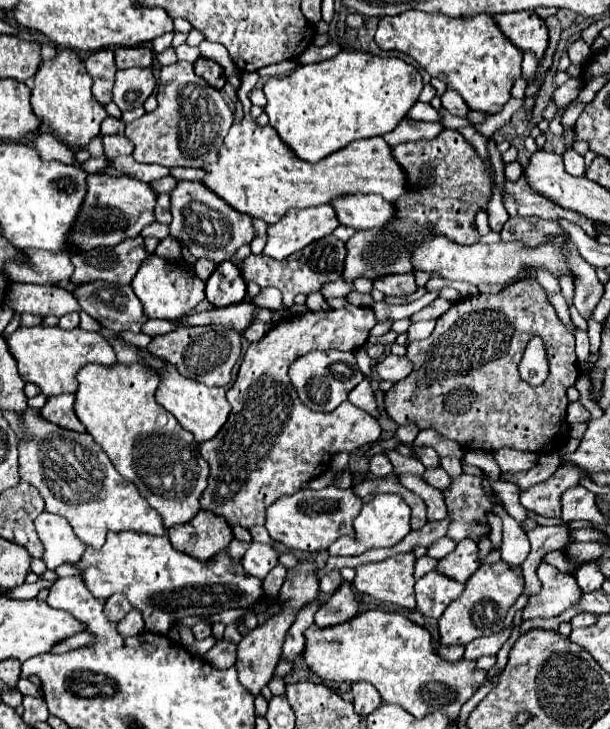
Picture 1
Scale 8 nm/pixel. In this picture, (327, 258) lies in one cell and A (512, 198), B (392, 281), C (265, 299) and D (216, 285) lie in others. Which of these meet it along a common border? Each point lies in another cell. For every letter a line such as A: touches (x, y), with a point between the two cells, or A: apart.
A: apart
B: apart
C: touches (280, 293)
D: touches (240, 274)

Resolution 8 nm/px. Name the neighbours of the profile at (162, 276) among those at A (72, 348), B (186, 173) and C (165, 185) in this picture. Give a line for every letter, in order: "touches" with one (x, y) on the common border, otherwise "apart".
A: apart
B: apart
C: apart

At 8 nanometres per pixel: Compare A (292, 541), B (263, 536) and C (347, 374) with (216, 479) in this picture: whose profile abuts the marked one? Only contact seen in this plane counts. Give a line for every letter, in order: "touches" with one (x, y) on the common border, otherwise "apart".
A: touches (277, 500)
B: touches (255, 525)
C: touches (295, 389)

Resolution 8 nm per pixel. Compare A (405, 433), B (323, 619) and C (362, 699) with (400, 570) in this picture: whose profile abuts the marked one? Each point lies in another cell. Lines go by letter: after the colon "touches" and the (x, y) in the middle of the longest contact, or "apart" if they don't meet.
A: apart
B: touches (354, 589)
C: apart

